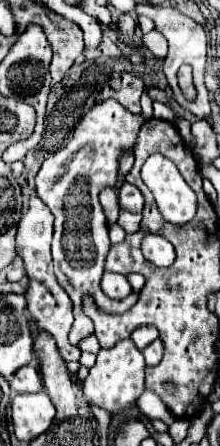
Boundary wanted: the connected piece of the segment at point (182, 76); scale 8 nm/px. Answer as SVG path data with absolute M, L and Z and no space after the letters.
M182 66L178 70L177 76L179 86L184 96L186 96L187 100L193 100L196 96L196 89L193 84L192 68L190 66Z

